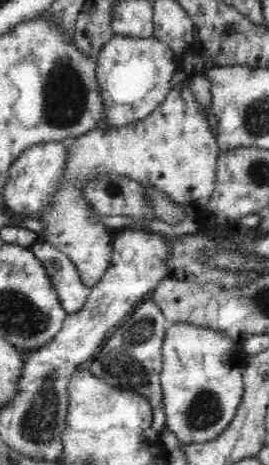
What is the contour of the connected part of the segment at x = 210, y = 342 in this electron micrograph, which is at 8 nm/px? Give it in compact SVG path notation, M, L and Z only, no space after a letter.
M188 322L168 324L163 342L163 368L161 386L164 394L163 412L168 430L174 433L183 445L213 441L234 420L237 407L244 396L242 364L246 357L240 355L242 346L234 346L224 333Z

